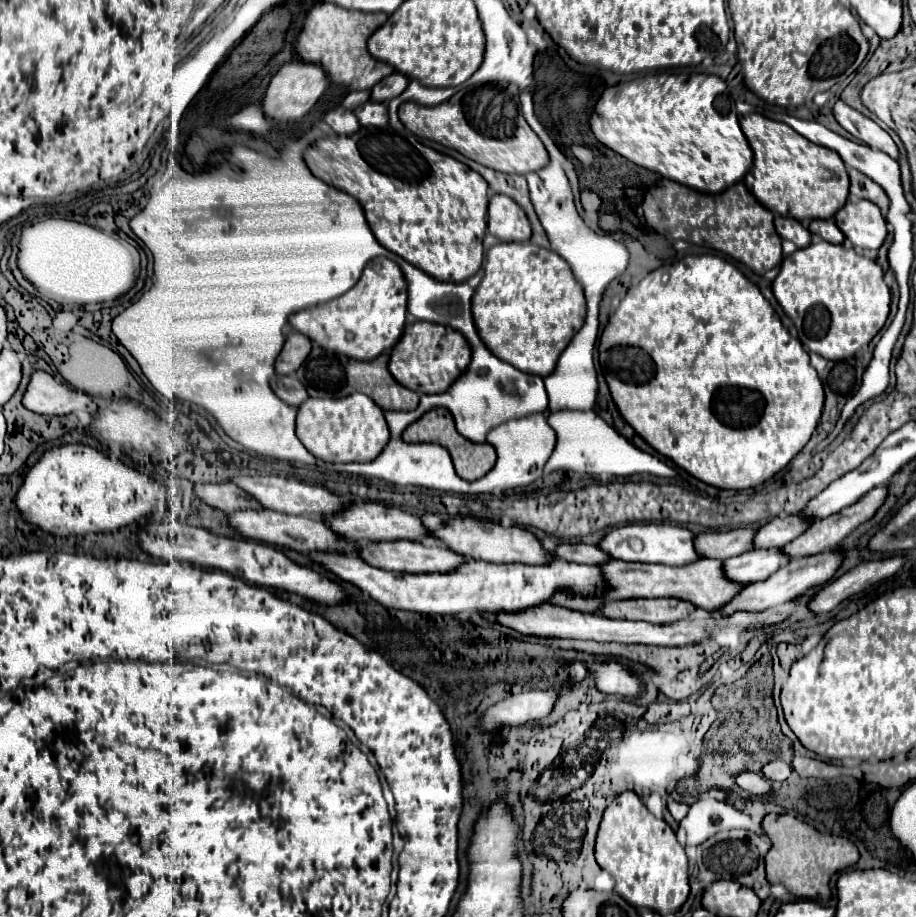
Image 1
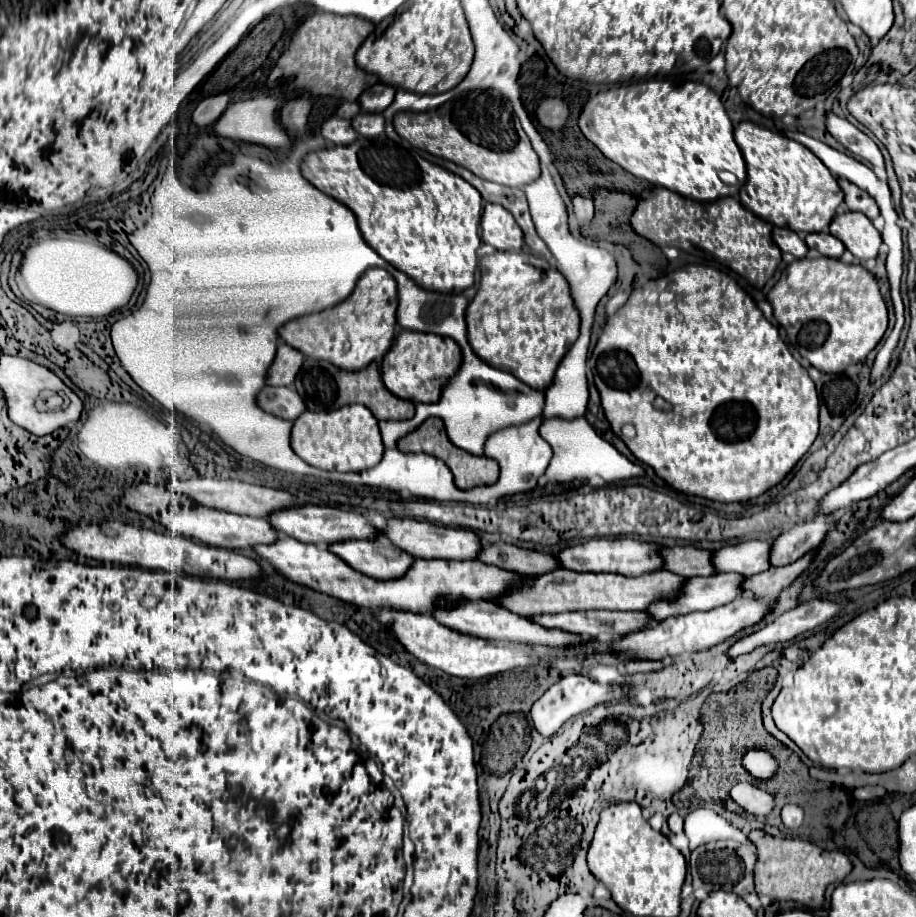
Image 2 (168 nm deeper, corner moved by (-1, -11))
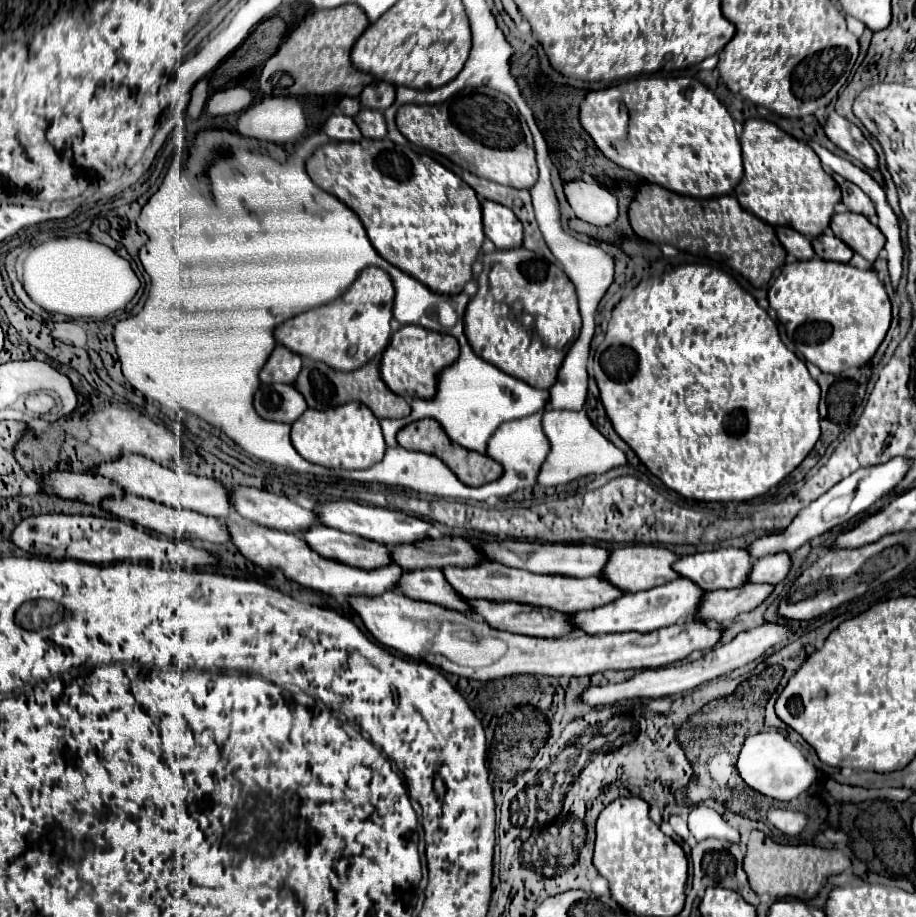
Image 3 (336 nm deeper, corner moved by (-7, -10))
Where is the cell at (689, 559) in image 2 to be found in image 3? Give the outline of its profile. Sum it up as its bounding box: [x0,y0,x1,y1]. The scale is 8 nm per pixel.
[601,545,679,593]

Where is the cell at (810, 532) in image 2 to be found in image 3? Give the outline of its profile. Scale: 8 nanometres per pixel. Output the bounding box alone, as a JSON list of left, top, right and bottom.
[747,553,791,583]

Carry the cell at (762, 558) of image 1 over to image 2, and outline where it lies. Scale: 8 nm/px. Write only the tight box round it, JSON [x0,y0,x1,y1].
[649,572,745,622]

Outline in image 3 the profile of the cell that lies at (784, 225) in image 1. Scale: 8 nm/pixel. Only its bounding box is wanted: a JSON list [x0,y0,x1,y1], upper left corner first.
[775,227,813,259]

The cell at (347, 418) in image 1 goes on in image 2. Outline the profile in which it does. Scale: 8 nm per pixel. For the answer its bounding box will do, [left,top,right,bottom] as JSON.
[291,404,383,472]

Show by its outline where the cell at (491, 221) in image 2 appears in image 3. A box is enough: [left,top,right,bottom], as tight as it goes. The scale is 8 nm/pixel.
[483,201,523,249]

